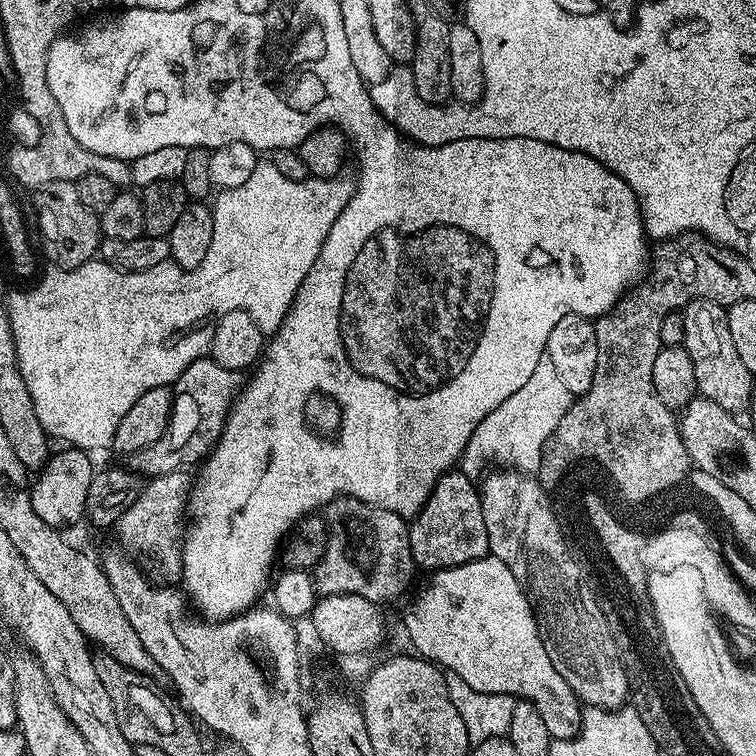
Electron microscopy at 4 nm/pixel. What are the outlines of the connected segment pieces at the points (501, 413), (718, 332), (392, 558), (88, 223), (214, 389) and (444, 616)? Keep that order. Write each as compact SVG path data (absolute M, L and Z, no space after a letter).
M547 358L540 360L538 366L534 366L534 374L530 374L529 380L522 385L522 390L506 398L498 410L490 410L490 414L478 422L478 430L474 430L470 442L466 442L466 450L459 458L459 471L473 478L483 477L489 466L535 473L540 461L540 441L555 437L558 422L562 422L573 399L572 393L562 383L558 370L554 370L554 362Z
M697 298L683 308L684 342L690 354L690 362L694 362L694 378L696 390L710 402L718 402L727 412L740 414L752 396L752 380L754 373L746 370L742 358L738 358L738 350L734 350L734 338L730 338L728 325L728 308L717 304L712 298Z
M339 496L337 500L324 505L322 515L324 525L328 528L328 541L322 558L314 569L316 590L320 596L358 594L373 602L385 602L384 600L392 600L407 590L408 583L412 580L412 572L414 573L414 565L408 537L410 524L405 517L349 496Z
M70 180L50 182L46 186L35 189L36 220L40 223L40 236L44 239L44 256L49 265L60 270L77 268L93 259L99 253L102 233L100 218L91 212L78 198L75 183Z
M211 358L195 360L182 370L174 385L174 407L166 434L154 442L154 446L138 448L127 457L131 471L144 478L170 474L187 469L187 464L199 465L219 440L224 429L224 419L232 408L232 402L242 387L239 371L223 369Z
M489 554L481 560L433 571L429 576L432 577L428 585L418 589L416 597L404 608L404 628L408 631L409 642L417 648L413 649L423 659L462 678L462 682L474 690L532 701L534 710L542 714L542 722L546 722L546 730L550 730L553 740L574 738L580 731L582 701L570 686L566 686L566 678L554 670L554 662L550 662L550 654L546 654L546 646L542 646L531 604L506 563Z

